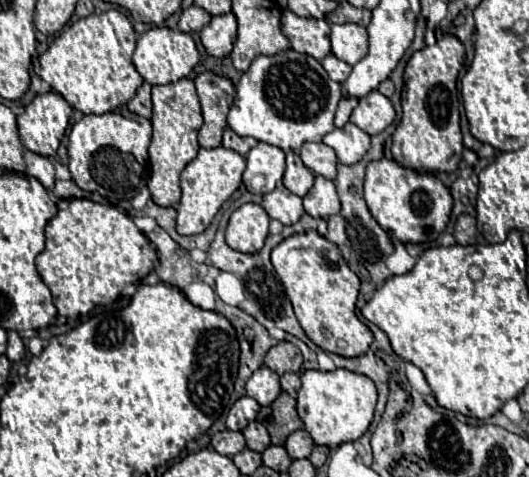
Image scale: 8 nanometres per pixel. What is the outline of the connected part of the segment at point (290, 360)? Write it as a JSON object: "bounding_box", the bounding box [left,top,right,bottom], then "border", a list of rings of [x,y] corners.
{"bounding_box":[265,341,303,375],"border":[[[281,341],[281,343],[273,345],[265,355],[265,365],[279,375],[283,375],[287,371],[297,373],[301,369],[301,363],[303,363],[303,357],[301,357],[299,347],[289,341]]]}

